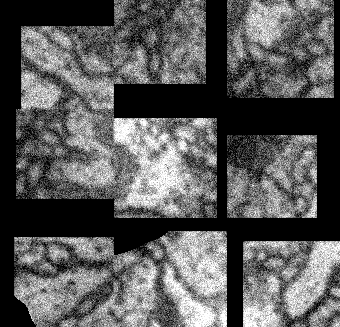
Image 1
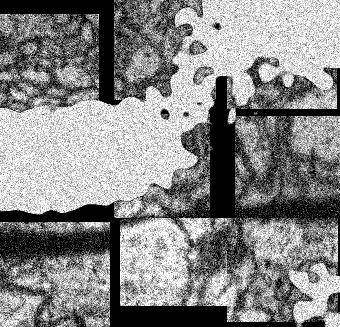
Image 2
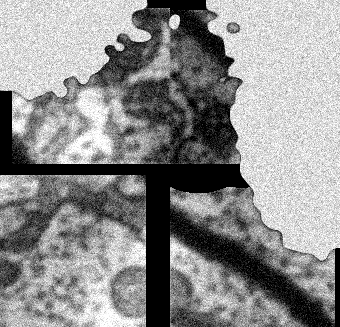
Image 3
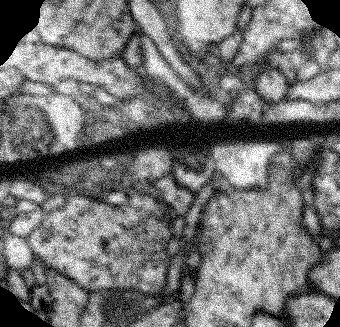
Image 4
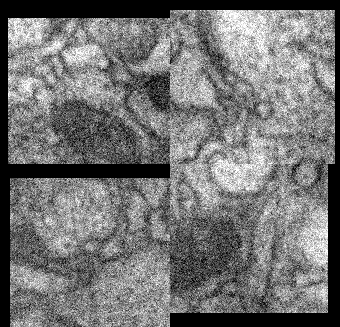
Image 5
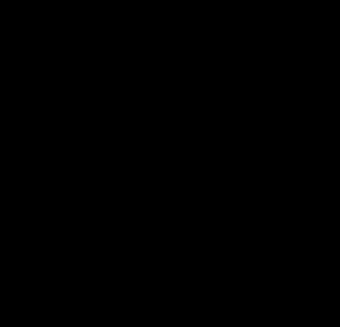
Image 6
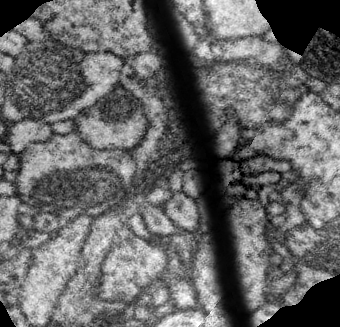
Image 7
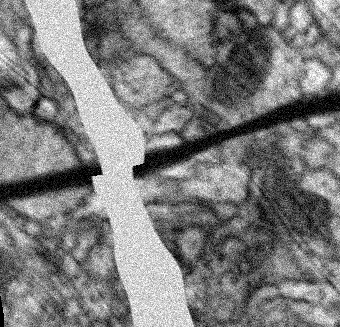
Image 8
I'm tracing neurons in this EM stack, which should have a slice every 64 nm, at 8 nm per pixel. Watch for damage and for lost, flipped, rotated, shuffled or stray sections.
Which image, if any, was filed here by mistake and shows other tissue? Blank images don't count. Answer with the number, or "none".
3

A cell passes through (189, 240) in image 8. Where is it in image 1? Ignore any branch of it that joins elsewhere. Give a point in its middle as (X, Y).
(58, 255)

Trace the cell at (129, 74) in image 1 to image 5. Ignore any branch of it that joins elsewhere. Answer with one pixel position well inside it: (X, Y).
(136, 216)

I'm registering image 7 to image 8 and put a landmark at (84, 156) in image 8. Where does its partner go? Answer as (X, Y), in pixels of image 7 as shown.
(191, 243)

